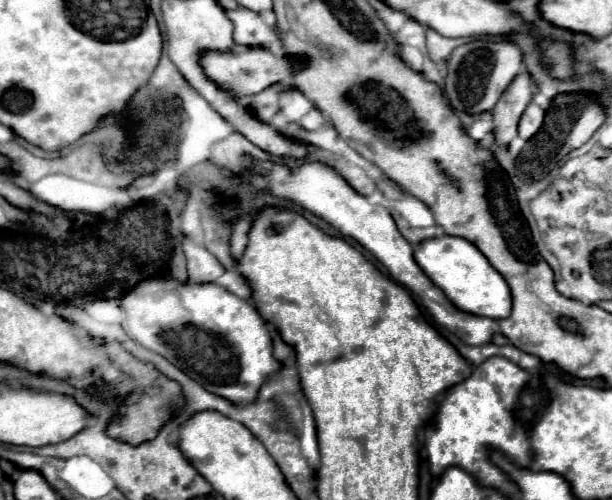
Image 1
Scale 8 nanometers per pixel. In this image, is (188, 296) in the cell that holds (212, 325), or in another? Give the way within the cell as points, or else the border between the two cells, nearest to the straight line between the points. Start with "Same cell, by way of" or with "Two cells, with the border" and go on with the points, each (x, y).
Same cell, by way of (199, 312)

